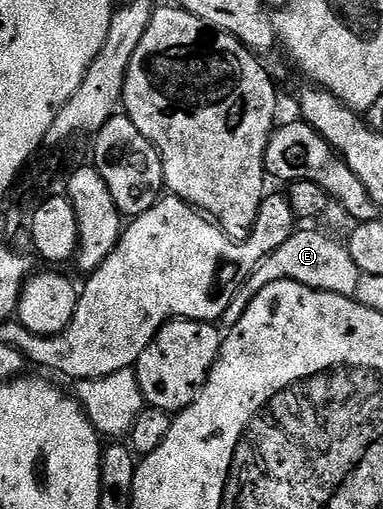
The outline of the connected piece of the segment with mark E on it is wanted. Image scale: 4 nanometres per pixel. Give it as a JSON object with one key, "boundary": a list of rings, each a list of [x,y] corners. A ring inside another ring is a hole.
{"boundary":[[[297,229],[288,241],[285,241],[280,248],[275,249],[253,271],[242,283],[241,289],[237,289],[236,293],[233,293],[233,299],[230,301],[229,307],[225,309],[225,313],[222,314],[219,320],[220,326],[230,329],[237,324],[244,316],[245,309],[249,307],[249,302],[253,301],[257,293],[261,289],[265,289],[266,285],[272,284],[273,281],[293,280],[307,288],[354,298],[357,291],[357,282],[359,282],[361,275],[362,272],[357,269],[356,262],[353,261],[352,255],[348,253],[342,242],[337,243],[325,234],[313,229]]]}

